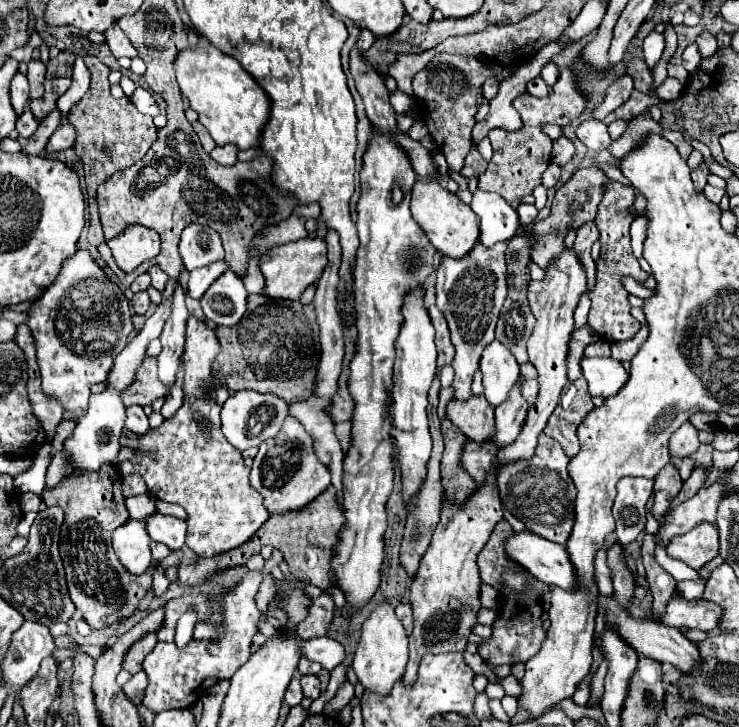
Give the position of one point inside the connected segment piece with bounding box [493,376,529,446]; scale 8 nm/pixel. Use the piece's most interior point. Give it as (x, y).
(511, 415)

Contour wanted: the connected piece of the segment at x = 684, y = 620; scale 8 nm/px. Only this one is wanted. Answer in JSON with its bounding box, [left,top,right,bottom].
[661,596,721,632]

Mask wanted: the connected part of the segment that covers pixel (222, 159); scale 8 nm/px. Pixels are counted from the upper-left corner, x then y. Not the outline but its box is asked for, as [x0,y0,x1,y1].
[211,144,237,166]

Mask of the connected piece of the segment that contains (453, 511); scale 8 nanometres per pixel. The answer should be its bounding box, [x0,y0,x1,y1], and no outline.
[403,476,503,688]

